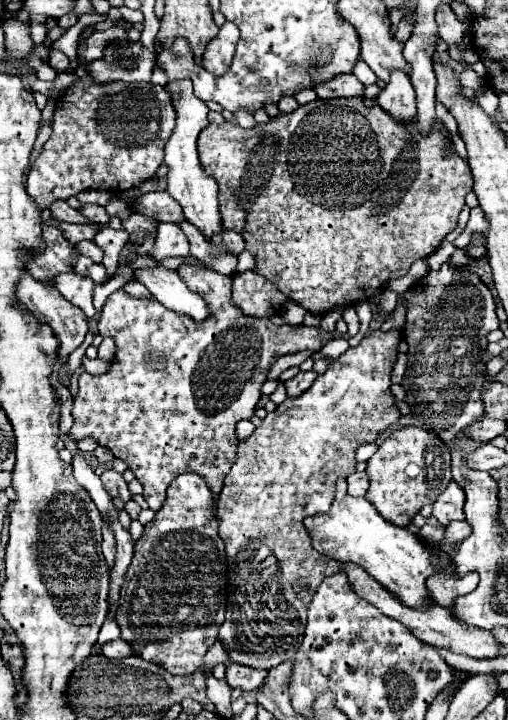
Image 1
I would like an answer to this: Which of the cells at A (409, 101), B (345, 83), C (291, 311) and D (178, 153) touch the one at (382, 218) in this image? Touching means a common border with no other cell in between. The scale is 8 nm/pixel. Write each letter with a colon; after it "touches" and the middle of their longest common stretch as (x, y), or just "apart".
A: touches (393, 116)
B: touches (340, 96)
C: touches (298, 304)
D: touches (209, 174)

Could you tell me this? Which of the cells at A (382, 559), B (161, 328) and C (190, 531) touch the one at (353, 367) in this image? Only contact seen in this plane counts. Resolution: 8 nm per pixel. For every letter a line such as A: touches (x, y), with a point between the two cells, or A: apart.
A: touches (336, 560)
B: touches (229, 469)
C: touches (226, 566)

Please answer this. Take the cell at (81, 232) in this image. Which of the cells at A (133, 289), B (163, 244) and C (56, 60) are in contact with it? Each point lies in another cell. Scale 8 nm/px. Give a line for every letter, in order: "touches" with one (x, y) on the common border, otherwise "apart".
A: apart
B: apart
C: apart

